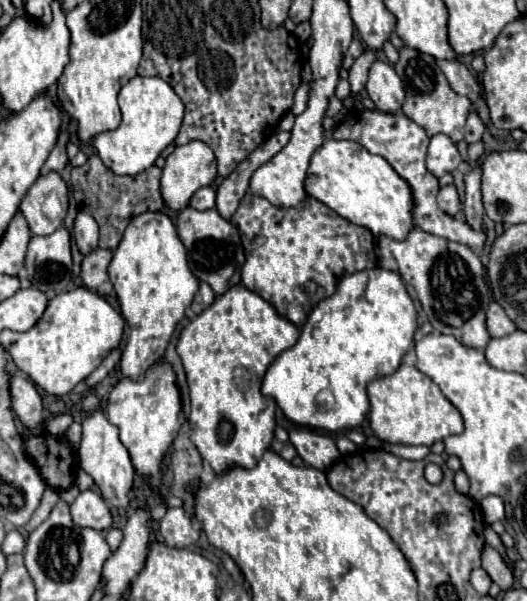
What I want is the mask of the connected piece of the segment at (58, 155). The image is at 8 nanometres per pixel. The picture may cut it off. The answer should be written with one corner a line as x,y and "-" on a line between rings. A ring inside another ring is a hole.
70,121
70,123
68,123
68,129
60,135
60,139
58,139
56,147
50,151
50,155
48,155
46,163
42,165
42,169
40,169
40,173
42,173
42,175
46,175
48,171
62,171
62,169
66,167
66,163
68,163
68,155
66,155
66,141
70,139
70,135
72,135
72,133
74,133
74,123

